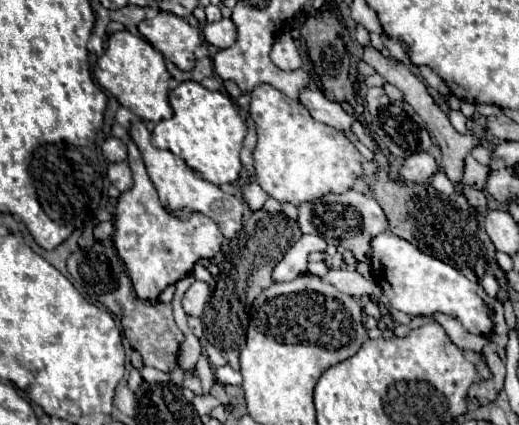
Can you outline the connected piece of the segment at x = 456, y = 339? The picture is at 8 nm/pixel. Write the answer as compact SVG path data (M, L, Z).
M433 313L433 315L427 315L427 317L433 317L435 321L439 321L439 323L443 325L443 329L447 331L449 339L464 351L479 352L487 343L491 343L491 339L489 339L487 335L469 333L455 317L449 317L449 315L445 315L445 313Z

